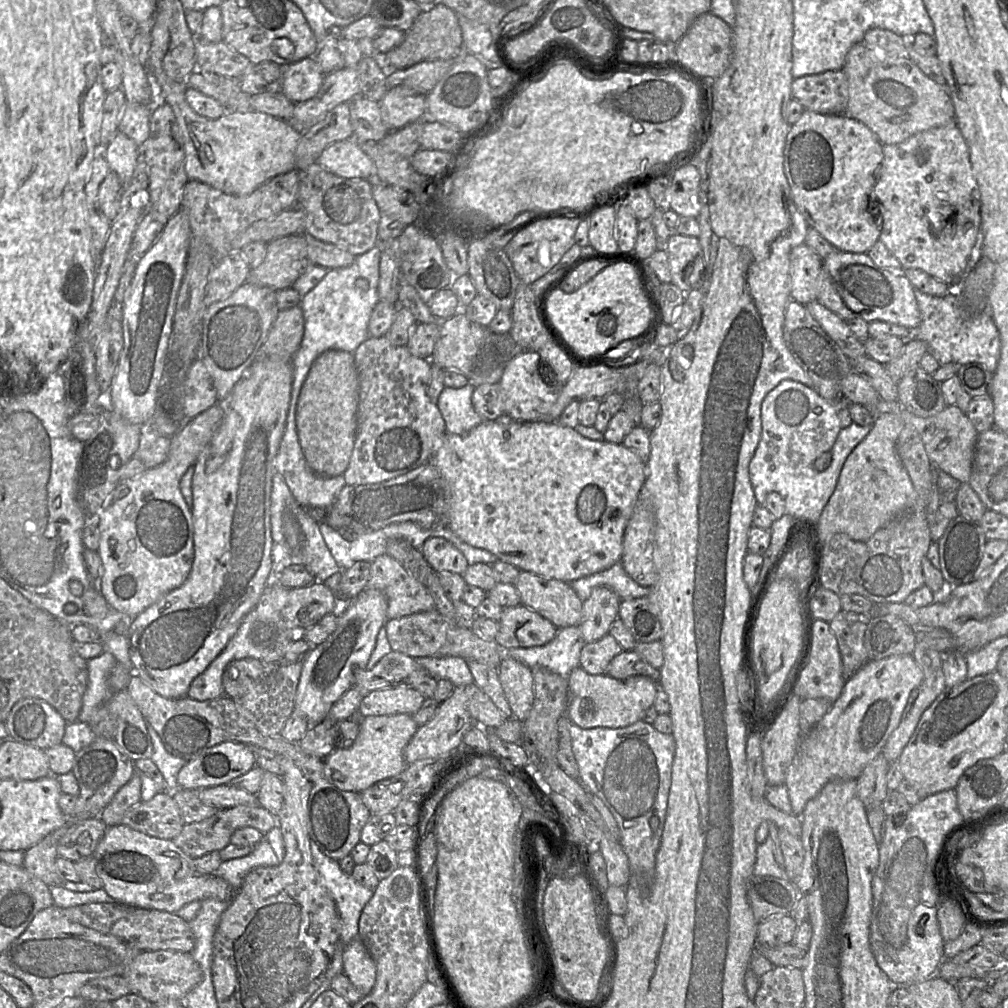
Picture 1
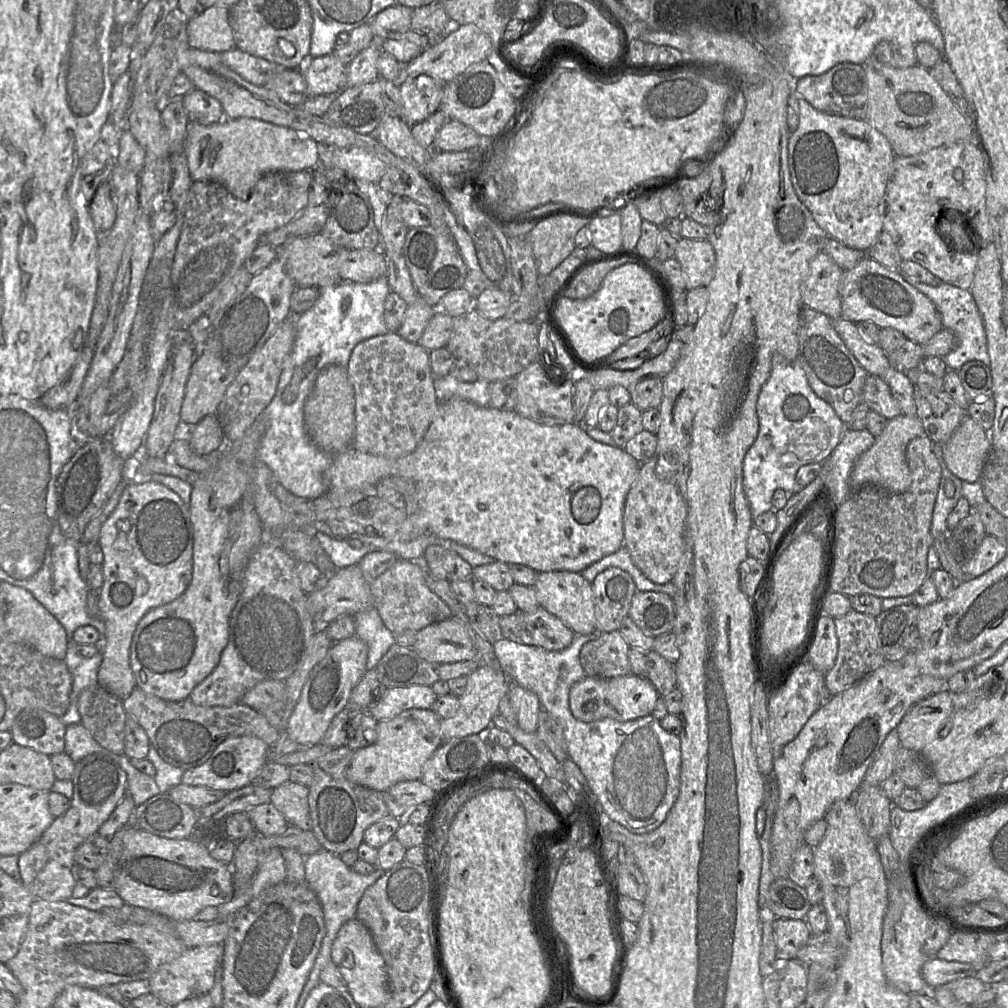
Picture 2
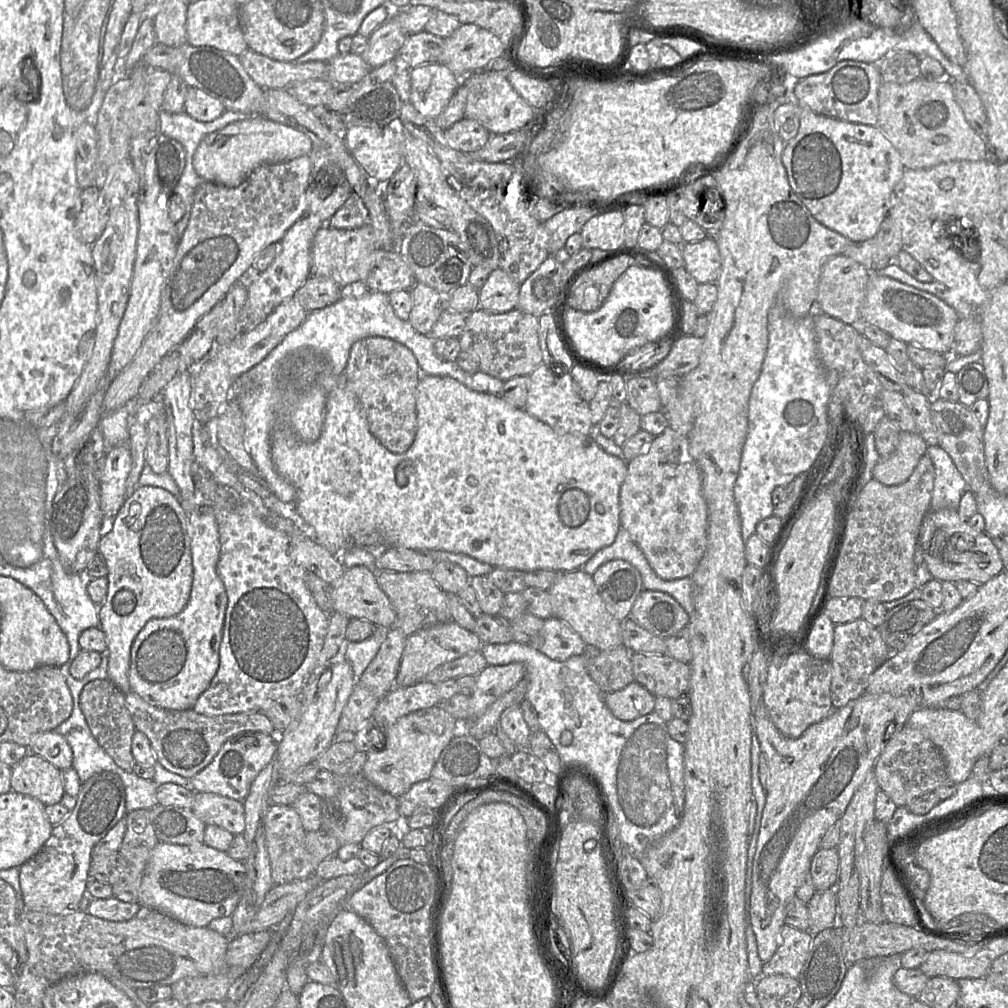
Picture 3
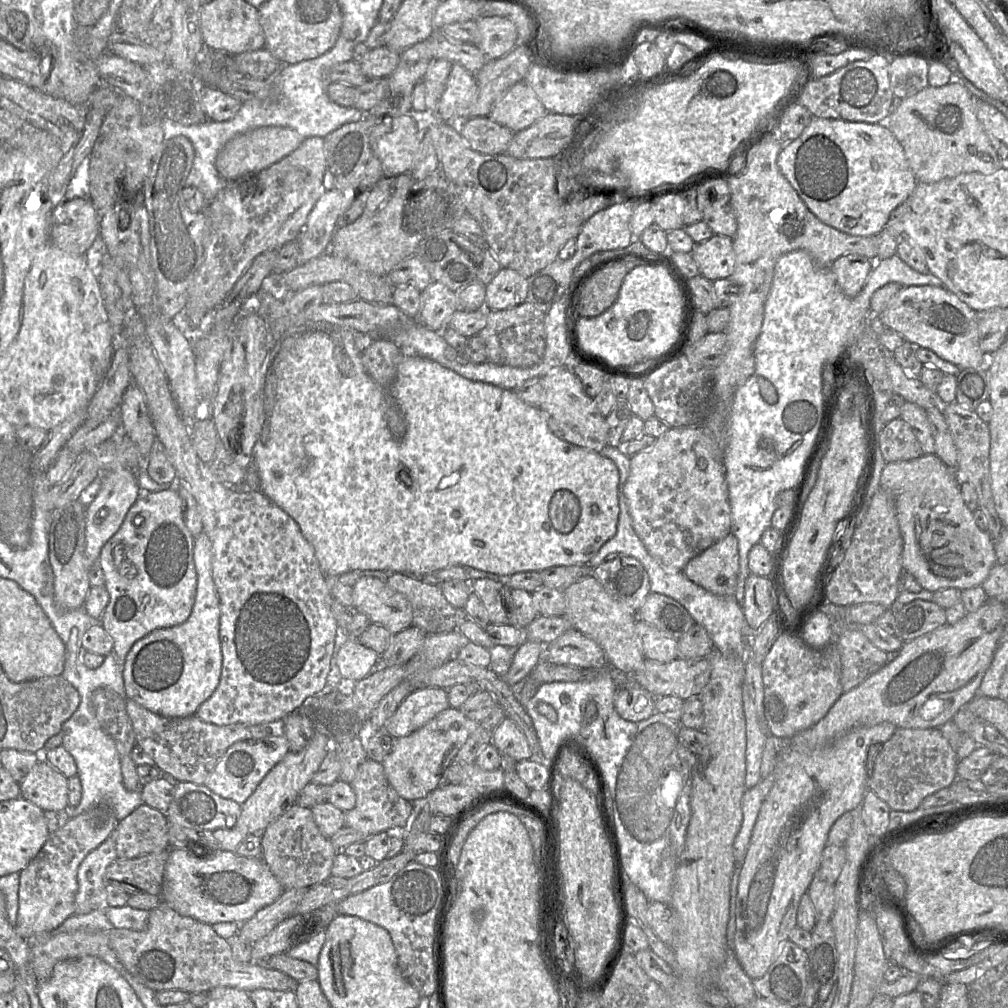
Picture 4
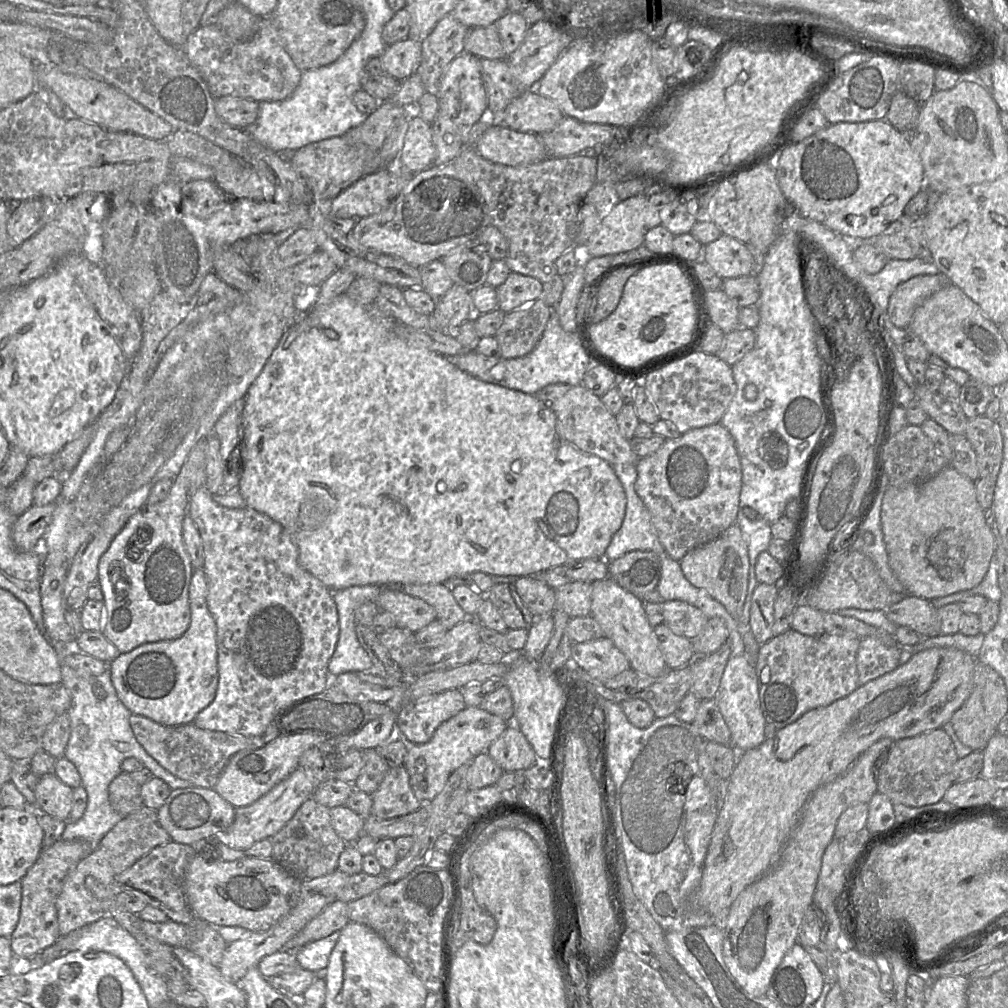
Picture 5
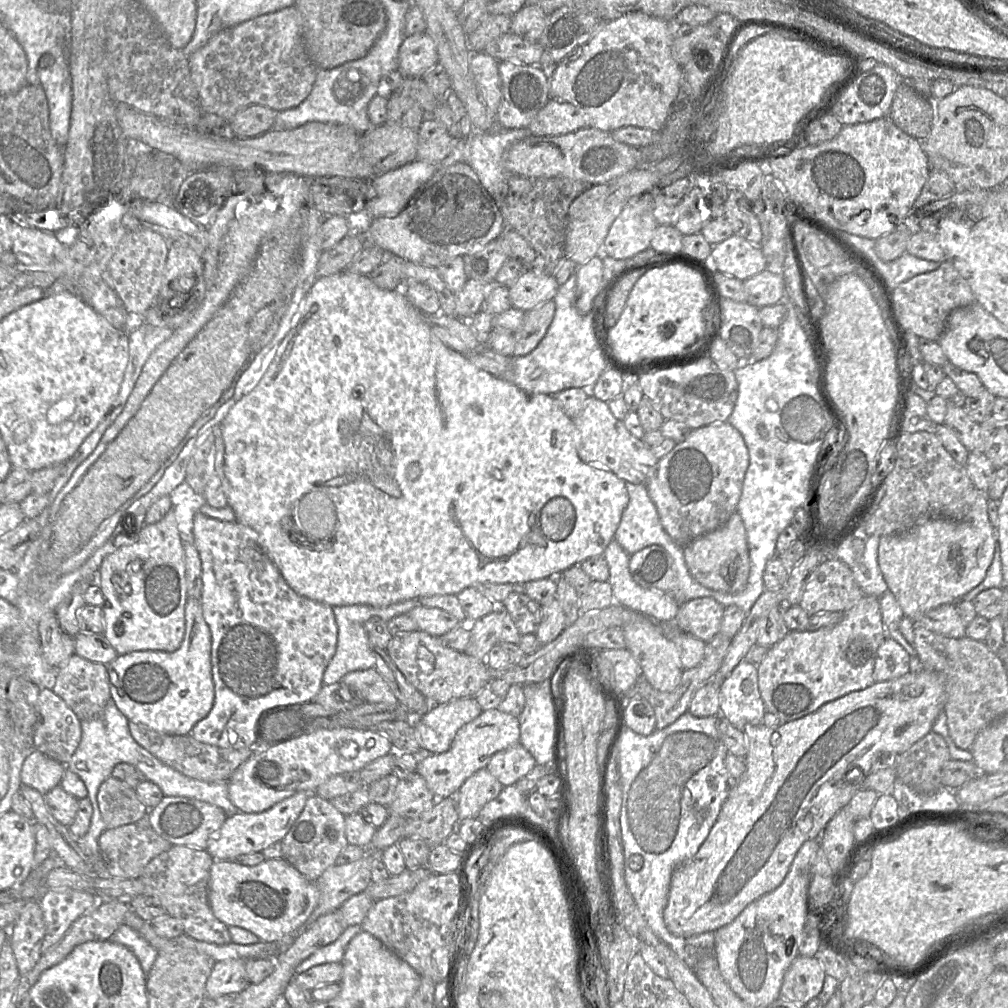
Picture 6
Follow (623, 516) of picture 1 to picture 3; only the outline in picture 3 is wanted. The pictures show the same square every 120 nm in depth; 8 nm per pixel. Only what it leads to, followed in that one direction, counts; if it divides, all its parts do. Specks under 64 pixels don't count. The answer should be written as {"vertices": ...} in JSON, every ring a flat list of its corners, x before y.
{"vertices":[[423,374,416,389,417,431,414,442,405,453,395,454,373,436,365,410,358,397,345,385,344,378,338,380,337,385,325,388,325,391,325,415,320,437,314,442,302,441,282,416,272,431,270,446,276,471,296,490,293,502,296,517,310,528,315,540,331,554,341,557,352,548,387,544,393,548,422,552,444,550,461,553,495,568,563,573,581,569,600,549,614,542,620,528,620,488,627,475,628,464,626,460,603,450,591,436,581,433,558,434,525,409,507,403,500,395,473,391,452,377]]}

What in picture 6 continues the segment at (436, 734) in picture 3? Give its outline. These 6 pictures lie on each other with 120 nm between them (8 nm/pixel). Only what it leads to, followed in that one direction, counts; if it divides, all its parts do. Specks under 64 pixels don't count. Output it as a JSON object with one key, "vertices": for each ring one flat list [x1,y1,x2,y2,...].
{"vertices":[[498,709,483,710,481,714,471,722,463,725,455,734,450,748,443,753,420,753,417,764,417,773,421,775,428,789,436,798,448,797,456,794,464,781,476,771,486,768,490,758,498,751,507,749,520,743,520,724,517,716,502,712]]}

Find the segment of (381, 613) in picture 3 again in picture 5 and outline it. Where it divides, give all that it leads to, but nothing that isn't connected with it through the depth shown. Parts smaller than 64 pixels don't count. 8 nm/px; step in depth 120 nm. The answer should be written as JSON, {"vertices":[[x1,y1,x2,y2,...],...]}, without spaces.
{"vertices":[[386,586,375,600,380,611,393,615,399,628,415,633,437,619,435,609,422,599,404,593,400,586]]}

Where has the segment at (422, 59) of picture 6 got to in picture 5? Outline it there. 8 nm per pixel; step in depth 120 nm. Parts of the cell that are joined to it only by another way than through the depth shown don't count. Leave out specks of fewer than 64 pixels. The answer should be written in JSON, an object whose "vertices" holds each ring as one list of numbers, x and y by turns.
{"vertices":[[404,39,387,45,380,56,387,75,402,81,416,74,421,62,421,40]]}

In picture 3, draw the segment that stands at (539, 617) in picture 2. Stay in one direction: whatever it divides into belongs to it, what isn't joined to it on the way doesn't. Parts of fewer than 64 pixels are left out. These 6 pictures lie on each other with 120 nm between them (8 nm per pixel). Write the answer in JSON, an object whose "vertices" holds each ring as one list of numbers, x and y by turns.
{"vertices":[[552,616,544,620,535,646,552,660,566,661,572,656,583,655,587,644,566,622]]}

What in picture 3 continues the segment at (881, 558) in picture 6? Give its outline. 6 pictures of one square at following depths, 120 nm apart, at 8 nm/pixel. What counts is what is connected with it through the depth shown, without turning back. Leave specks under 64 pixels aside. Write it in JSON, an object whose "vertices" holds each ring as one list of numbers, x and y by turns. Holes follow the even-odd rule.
{"vertices":[[901,431,895,452,873,468,873,478,886,486,904,483,927,452,928,445,919,433],[956,510,929,511,922,522,915,553,916,566,925,563,933,579,956,583,968,580,985,584,1004,570,1003,561,993,539,975,530]]}

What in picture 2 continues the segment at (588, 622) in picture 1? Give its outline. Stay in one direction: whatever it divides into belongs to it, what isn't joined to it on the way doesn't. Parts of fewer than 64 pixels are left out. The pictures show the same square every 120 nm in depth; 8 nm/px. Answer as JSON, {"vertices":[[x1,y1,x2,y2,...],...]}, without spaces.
{"vertices":[[610,567,599,573,591,586,597,633,618,631,637,592,634,580,624,570]]}

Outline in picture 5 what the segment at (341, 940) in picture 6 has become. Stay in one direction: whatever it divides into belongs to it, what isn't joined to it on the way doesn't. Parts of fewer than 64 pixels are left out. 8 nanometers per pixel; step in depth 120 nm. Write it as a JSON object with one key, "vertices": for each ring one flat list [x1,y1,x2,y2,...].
{"vertices":[[340,931,304,945,295,952,295,957,301,968,309,971,320,971,326,969,330,954,340,936]]}

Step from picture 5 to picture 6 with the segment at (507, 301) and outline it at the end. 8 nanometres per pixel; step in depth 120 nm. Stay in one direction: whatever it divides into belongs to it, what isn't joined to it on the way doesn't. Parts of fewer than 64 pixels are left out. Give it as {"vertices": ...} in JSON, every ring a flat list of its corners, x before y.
{"vertices":[[524,270,509,287,512,307,529,311,553,300,559,285,554,276,533,270]]}

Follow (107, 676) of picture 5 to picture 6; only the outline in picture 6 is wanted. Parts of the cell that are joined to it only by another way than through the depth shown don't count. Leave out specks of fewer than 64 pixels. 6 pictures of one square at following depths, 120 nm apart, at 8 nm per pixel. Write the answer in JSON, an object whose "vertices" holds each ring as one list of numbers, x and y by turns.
{"vertices":[[112,698,100,715,81,721,81,728,82,736,80,743,66,767,77,774,84,782,88,791,88,798,92,804,93,814,89,830,83,837,77,840,82,852,89,859,99,856,98,840,103,831,106,830,97,802,98,790,100,785,111,776,113,768,118,763,132,764,145,775,148,781,159,786,166,797,179,796,206,802,221,808,227,817,231,817,239,812,229,799,228,781,204,782,187,777,164,764,139,745,130,734,129,720,118,709]]}

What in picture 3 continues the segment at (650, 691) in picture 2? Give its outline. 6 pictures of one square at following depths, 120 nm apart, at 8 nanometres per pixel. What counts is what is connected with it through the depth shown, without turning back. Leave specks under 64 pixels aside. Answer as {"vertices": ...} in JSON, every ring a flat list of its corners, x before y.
{"vertices":[[634,680,619,691,606,693,605,701,616,718,632,721,653,712,656,698]]}

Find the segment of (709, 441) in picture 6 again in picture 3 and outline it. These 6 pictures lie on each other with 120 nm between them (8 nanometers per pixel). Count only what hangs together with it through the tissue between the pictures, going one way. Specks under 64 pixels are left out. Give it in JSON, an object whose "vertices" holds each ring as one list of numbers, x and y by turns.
{"vertices":[[668,426,627,464,627,475,620,488,620,526,629,532,660,578,675,580,690,577,706,550,708,506,703,495,701,471,689,454,687,439]]}

